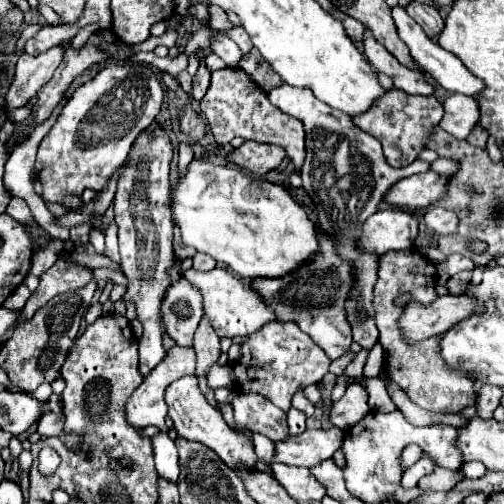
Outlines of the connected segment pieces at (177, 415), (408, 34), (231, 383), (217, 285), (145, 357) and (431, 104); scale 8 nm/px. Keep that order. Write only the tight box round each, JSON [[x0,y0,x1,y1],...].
[[166,375,258,467],[392,5,482,95],[208,365,236,389],[182,267,274,337],[114,129,174,377],[352,89,442,167]]

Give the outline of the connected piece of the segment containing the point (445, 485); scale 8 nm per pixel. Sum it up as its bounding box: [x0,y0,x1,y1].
[416,467,458,495]

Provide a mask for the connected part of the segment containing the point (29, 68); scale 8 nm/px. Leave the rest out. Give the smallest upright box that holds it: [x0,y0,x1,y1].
[6,45,62,107]

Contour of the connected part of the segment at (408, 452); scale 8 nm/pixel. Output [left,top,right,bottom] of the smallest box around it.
[402,445,422,469]

